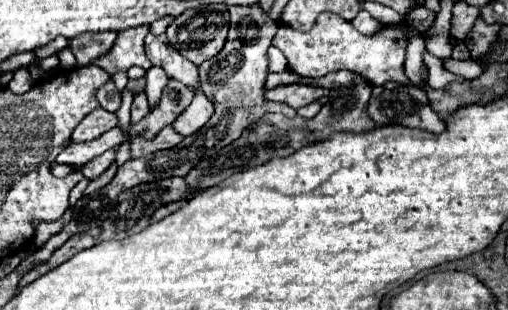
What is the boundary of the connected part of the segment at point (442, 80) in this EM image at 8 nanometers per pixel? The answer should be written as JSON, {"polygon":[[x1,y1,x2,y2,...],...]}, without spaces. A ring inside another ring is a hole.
{"polygon":[[425,52,425,64,427,64,427,68,429,68,429,86,431,86,431,88,445,88,449,82,461,80,459,76,443,70,441,60,435,58,435,56,429,54,429,52]]}

